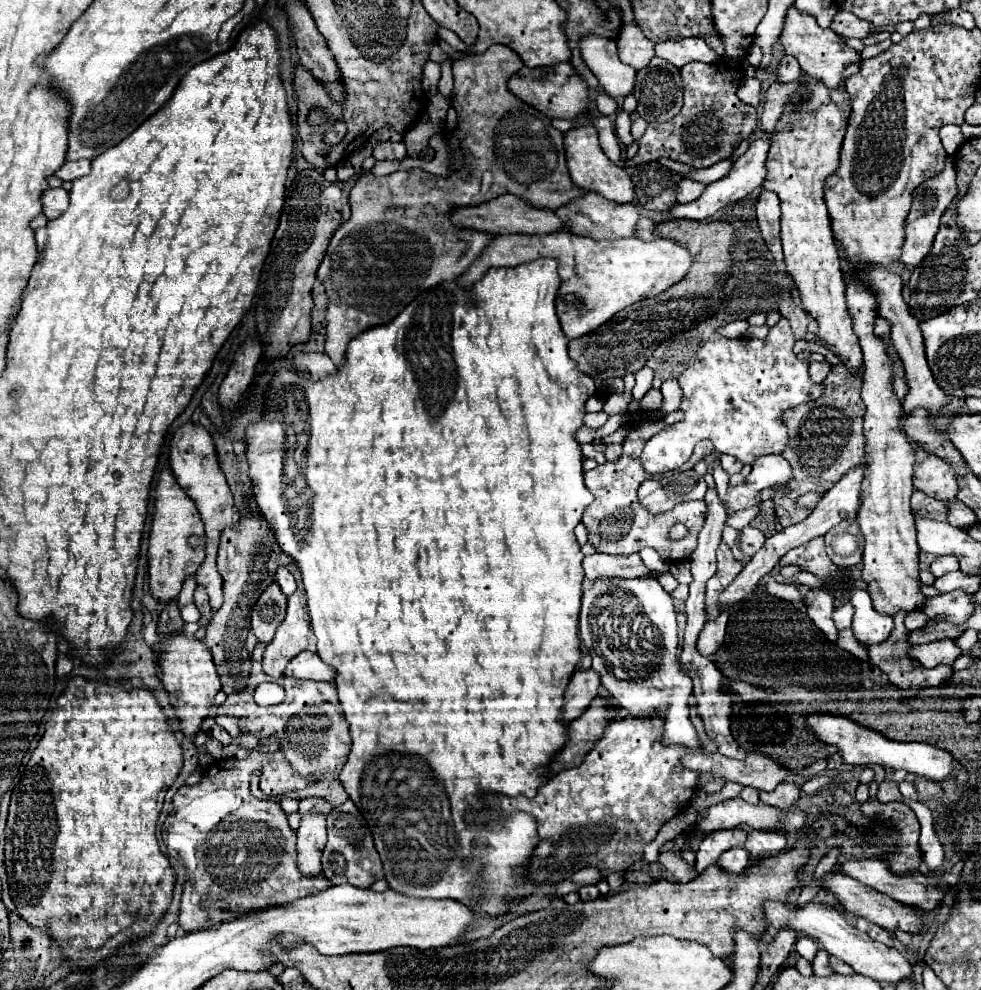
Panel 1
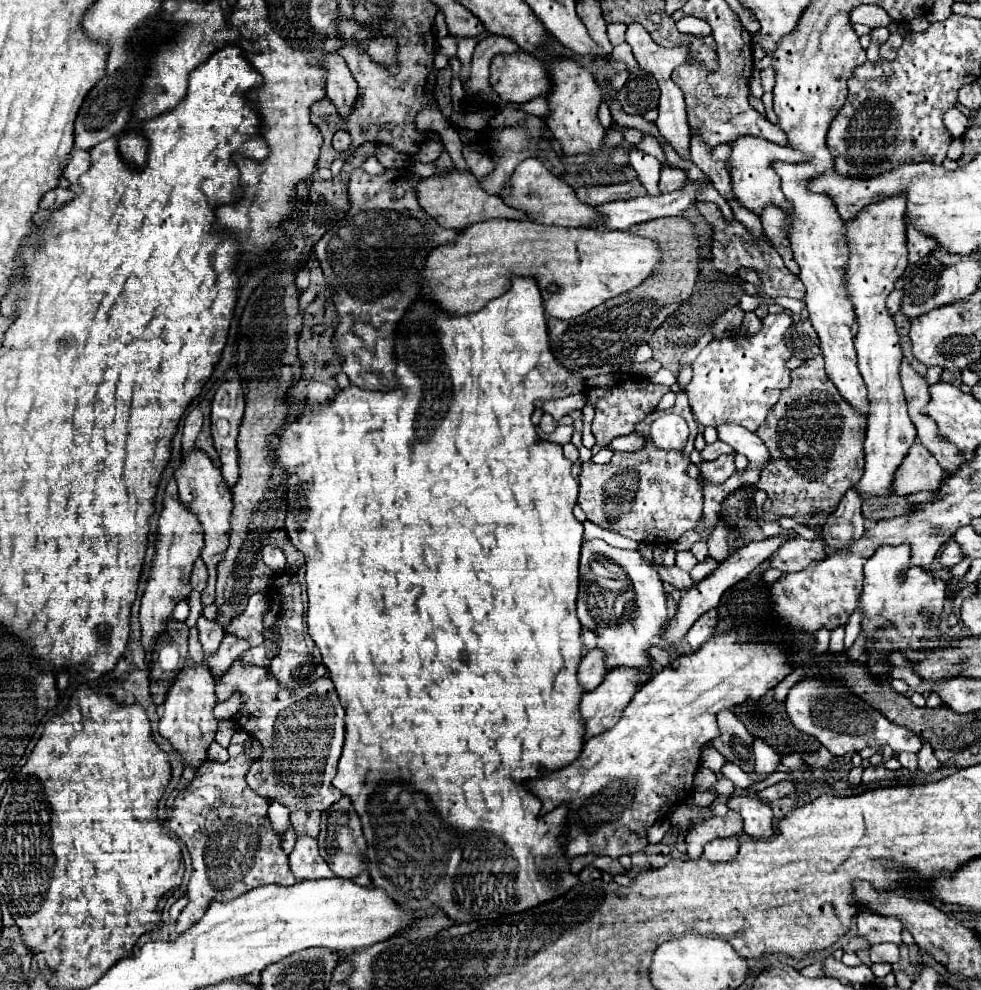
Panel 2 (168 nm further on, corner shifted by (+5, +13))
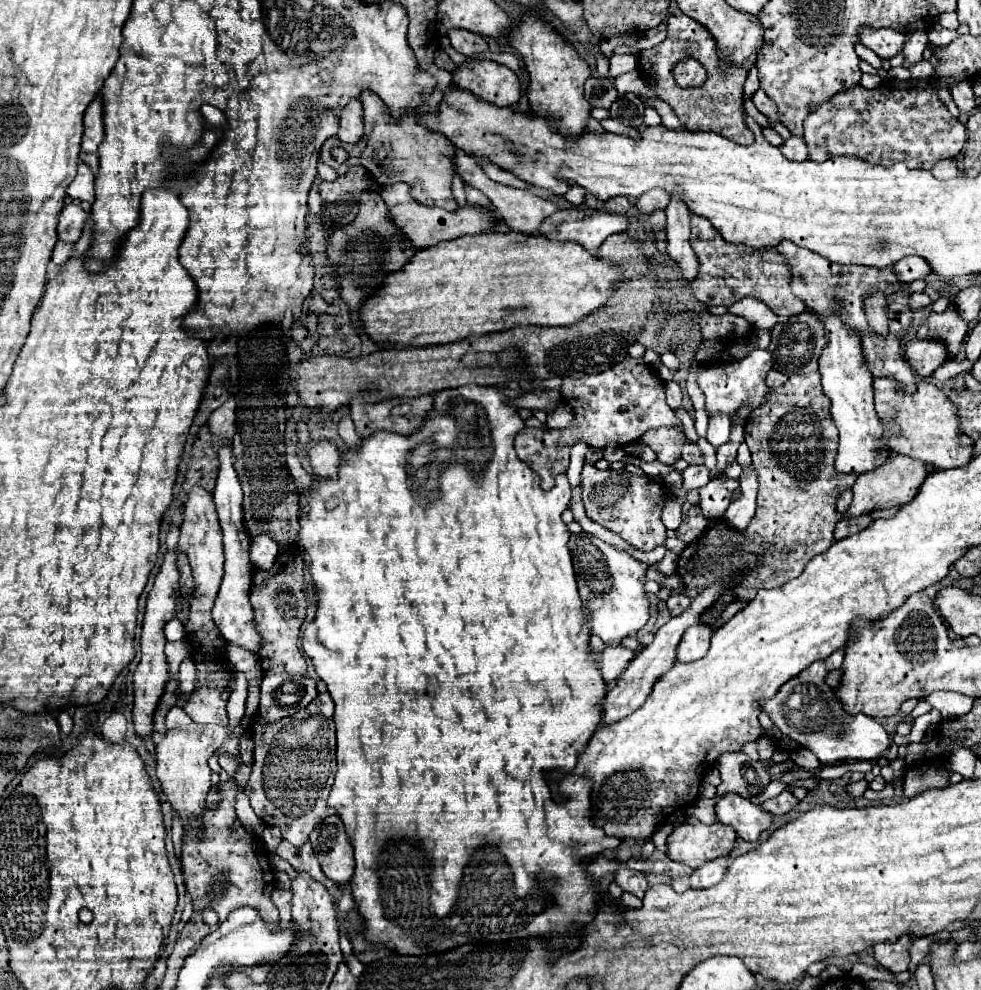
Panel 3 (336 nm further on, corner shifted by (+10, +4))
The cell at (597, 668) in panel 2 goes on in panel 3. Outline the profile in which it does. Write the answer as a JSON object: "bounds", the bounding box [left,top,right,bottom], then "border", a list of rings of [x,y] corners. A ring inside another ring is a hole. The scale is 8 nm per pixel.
{"bounds":[598,645,636,685],"border":[[[618,645],[618,647],[606,647],[602,653],[600,653],[600,661],[598,661],[598,669],[602,671],[602,677],[604,677],[604,683],[610,685],[612,681],[618,679],[618,675],[622,675],[622,671],[628,667],[628,663],[634,659],[636,655]]]}

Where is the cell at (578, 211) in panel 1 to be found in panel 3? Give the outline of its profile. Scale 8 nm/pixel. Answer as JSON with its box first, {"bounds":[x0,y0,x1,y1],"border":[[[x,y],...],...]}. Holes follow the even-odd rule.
{"bounds":[456,149,558,235],"border":[[[456,149],[456,165],[458,165],[458,173],[464,181],[468,181],[472,187],[480,189],[494,205],[494,209],[498,211],[498,215],[504,219],[504,223],[514,229],[514,231],[520,231],[520,233],[528,233],[528,235],[538,235],[540,233],[540,225],[544,223],[544,219],[548,219],[550,215],[554,215],[558,211],[558,207],[548,201],[548,199],[542,199],[538,195],[534,195],[532,191],[528,189],[516,189],[516,187],[508,187],[508,185],[500,185],[496,181],[492,181],[480,167],[478,163],[466,155],[462,149]]]}

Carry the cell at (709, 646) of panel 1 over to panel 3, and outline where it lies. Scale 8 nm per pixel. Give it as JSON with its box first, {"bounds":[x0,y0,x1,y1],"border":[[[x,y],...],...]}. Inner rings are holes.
{"bounds":[678,623,712,663],"border":[[[700,623],[700,625],[688,627],[678,645],[678,661],[690,663],[704,657],[710,647],[710,637],[712,637],[712,629],[708,625]]]}

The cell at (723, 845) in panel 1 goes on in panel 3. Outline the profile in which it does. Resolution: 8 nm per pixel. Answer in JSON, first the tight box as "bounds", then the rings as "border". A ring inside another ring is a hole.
{"bounds":[668,819,736,869],"border":[[[688,819],[668,837],[668,857],[698,869],[704,861],[728,855],[734,847],[736,831],[724,823],[704,825]]]}

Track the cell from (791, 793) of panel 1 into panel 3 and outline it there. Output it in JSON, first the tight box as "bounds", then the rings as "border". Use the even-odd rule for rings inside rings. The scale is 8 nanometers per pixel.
{"bounds":[762,791,798,815],"border":[[[782,791],[778,797],[762,803],[762,809],[764,809],[764,811],[770,811],[770,813],[774,813],[774,815],[784,815],[784,813],[788,813],[790,809],[794,809],[796,803],[798,803],[798,799],[796,799],[790,791]]]}

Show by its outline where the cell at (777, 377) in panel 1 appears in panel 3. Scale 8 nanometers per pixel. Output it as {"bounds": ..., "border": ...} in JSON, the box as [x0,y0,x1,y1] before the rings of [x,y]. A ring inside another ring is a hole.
{"bounds":[698,349,772,417],"border":[[[754,349],[750,355],[746,355],[740,361],[728,361],[724,365],[718,363],[704,363],[698,367],[698,387],[706,397],[706,415],[712,417],[716,413],[734,415],[744,405],[748,405],[750,413],[762,407],[762,403],[768,399],[768,393],[772,389],[766,385],[766,375],[772,369],[772,355],[768,349]]]}

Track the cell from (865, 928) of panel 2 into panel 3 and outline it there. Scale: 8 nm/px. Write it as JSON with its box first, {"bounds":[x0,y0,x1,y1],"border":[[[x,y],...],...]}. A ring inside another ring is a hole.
{"bounds":[872,935,910,973],"border":[[[902,935],[896,943],[876,943],[872,947],[872,955],[880,965],[890,969],[892,973],[900,973],[906,971],[910,965],[908,947],[910,947],[910,937]]]}

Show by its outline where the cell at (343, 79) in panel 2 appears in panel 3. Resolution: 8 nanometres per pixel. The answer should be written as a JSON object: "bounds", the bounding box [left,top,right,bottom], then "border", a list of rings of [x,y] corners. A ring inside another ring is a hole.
{"bounds":[338,99,362,143],"border":[[[350,99],[340,113],[338,139],[344,143],[356,143],[362,137],[362,131],[362,103],[358,99]]]}

